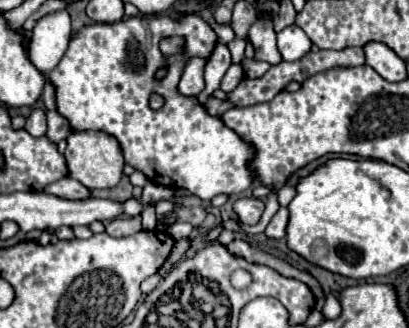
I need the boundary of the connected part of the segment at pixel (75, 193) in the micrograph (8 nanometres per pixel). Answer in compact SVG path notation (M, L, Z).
M65 176L53 184L47 184L43 188L43 192L59 196L59 198L69 198L69 200L83 200L89 196L89 190L81 182L69 178L69 176Z

